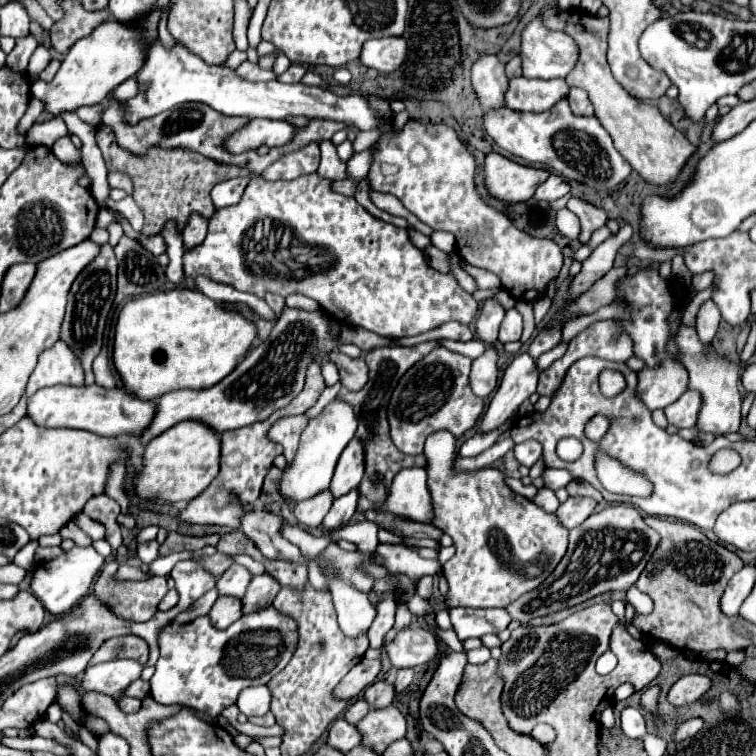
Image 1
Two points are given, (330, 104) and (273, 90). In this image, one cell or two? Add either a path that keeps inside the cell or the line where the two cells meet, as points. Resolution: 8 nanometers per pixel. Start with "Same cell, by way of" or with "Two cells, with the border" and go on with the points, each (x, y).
Same cell, by way of (317, 99)

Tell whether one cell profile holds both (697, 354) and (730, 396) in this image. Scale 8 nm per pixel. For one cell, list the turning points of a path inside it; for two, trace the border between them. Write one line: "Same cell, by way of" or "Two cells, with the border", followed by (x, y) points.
Same cell, by way of (715, 379)

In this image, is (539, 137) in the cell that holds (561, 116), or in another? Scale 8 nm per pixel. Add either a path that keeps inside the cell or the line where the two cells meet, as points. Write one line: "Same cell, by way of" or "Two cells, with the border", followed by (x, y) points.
Same cell, by way of (551, 125)

